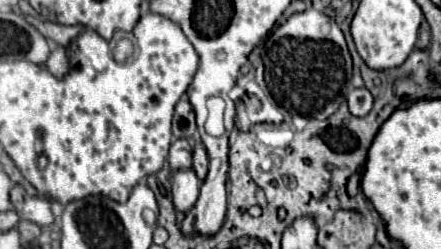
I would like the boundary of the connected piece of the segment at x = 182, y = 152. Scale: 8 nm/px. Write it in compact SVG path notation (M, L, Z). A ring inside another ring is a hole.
M175 140L175 142L171 144L167 162L169 162L169 166L171 166L173 172L191 168L193 156L191 156L191 146L189 146L189 142L187 142L187 140Z

